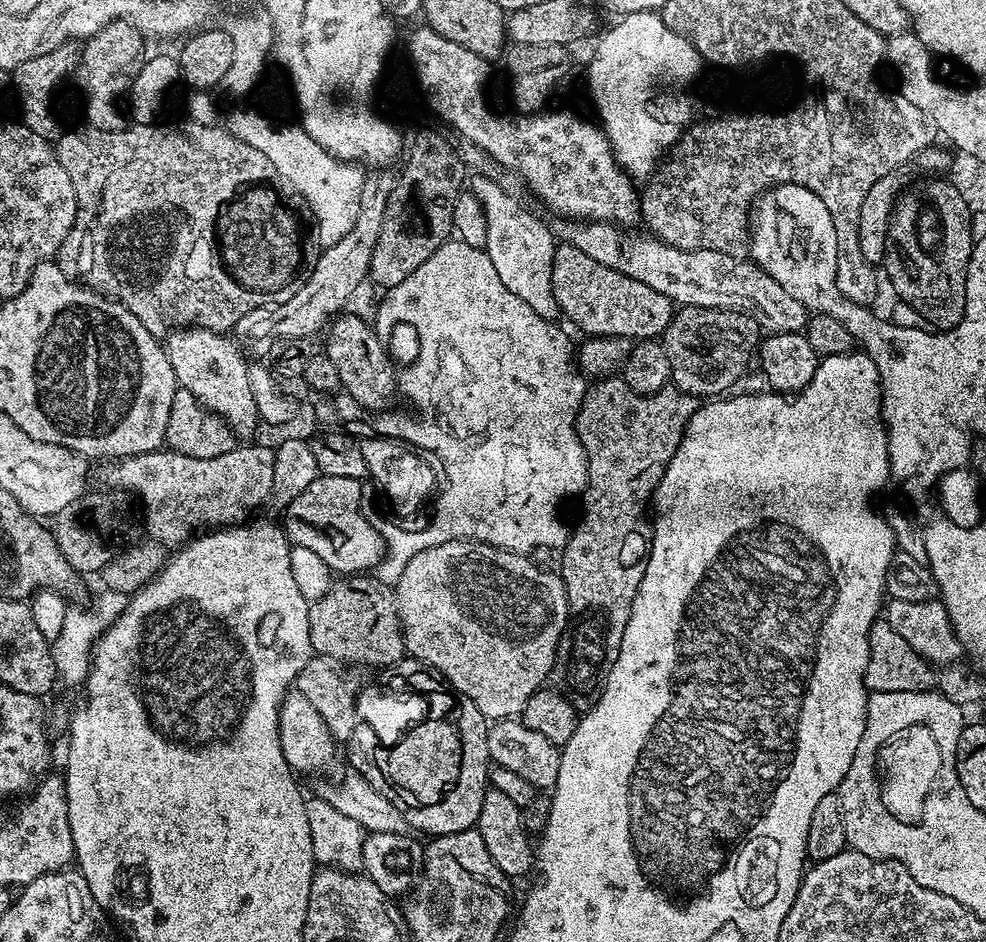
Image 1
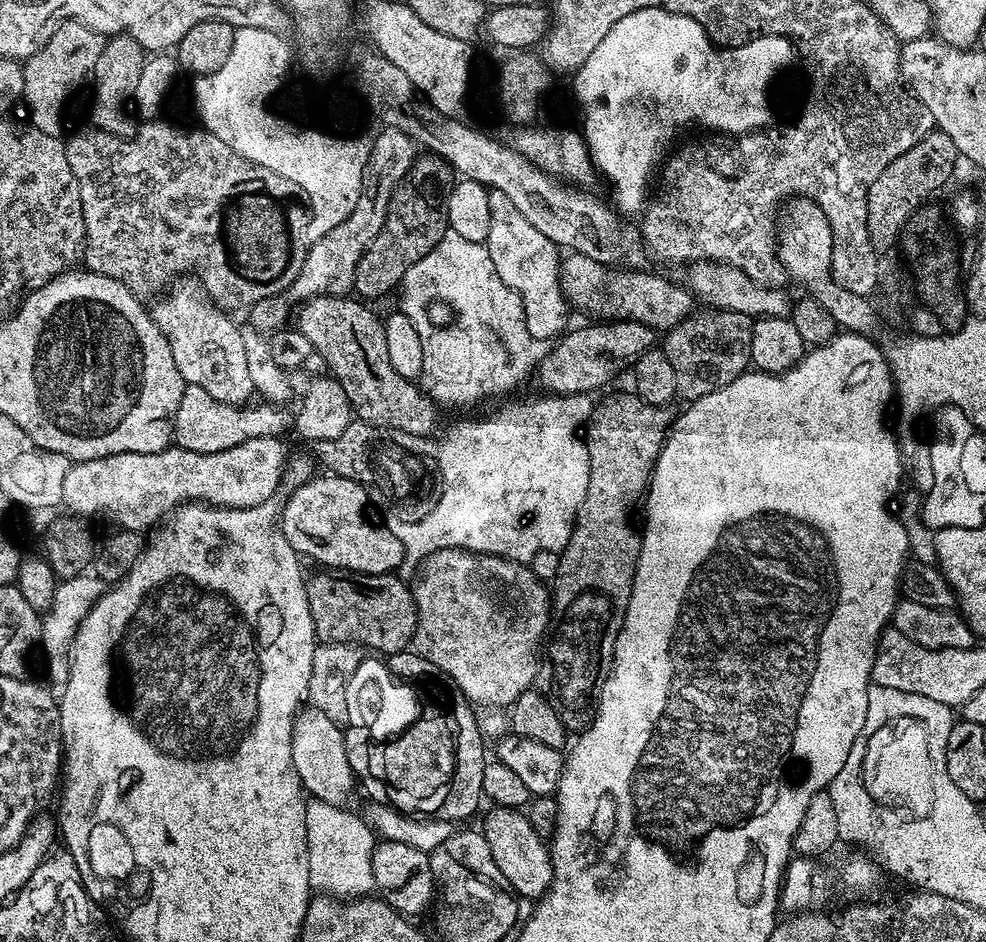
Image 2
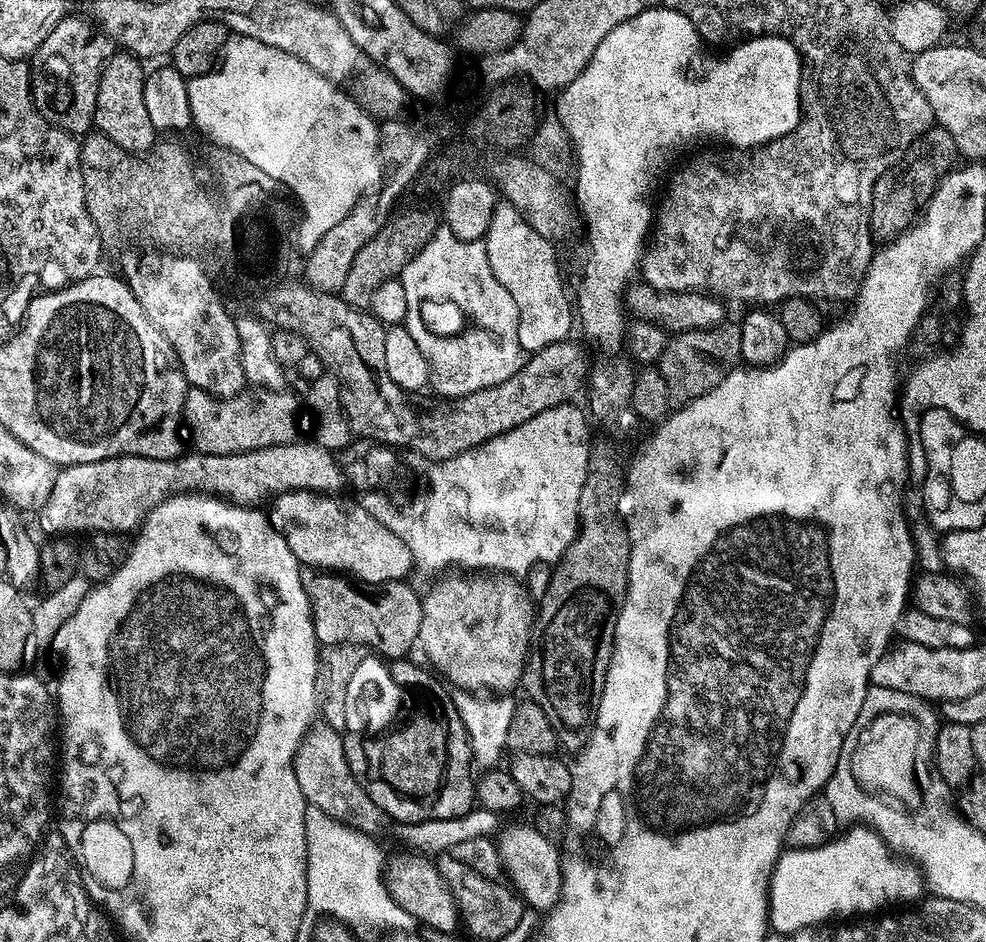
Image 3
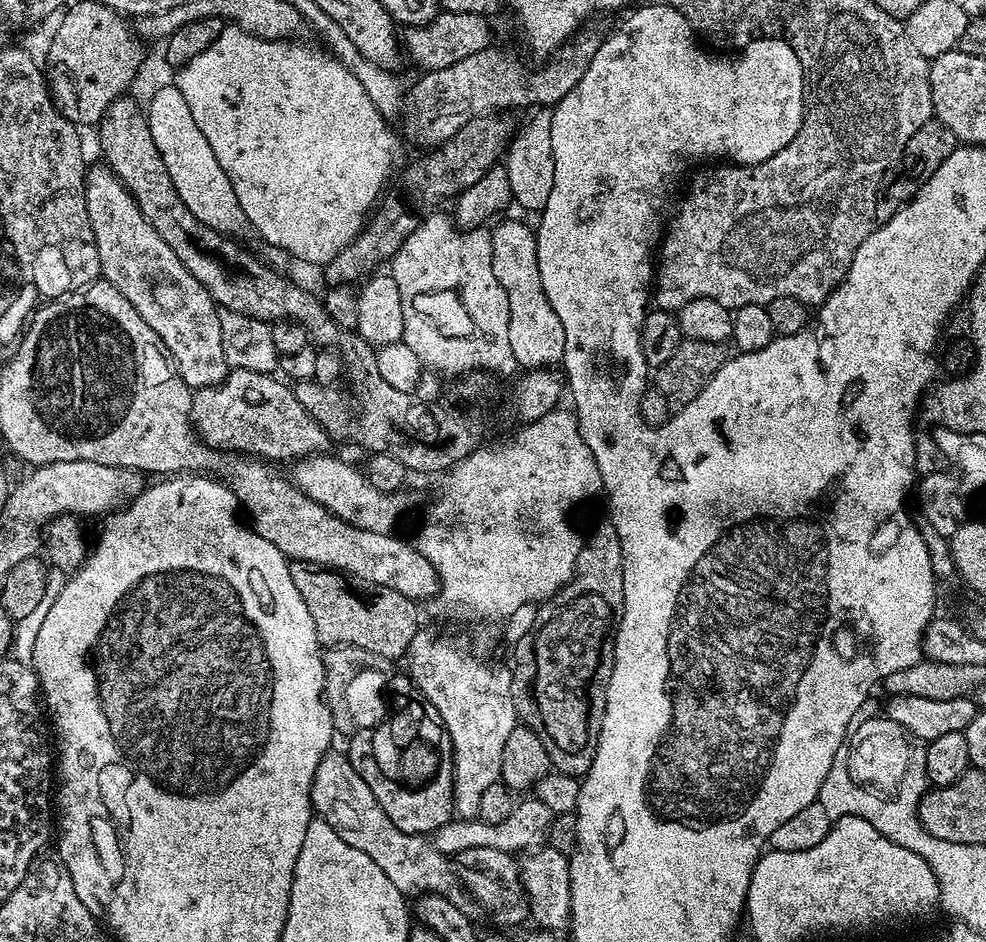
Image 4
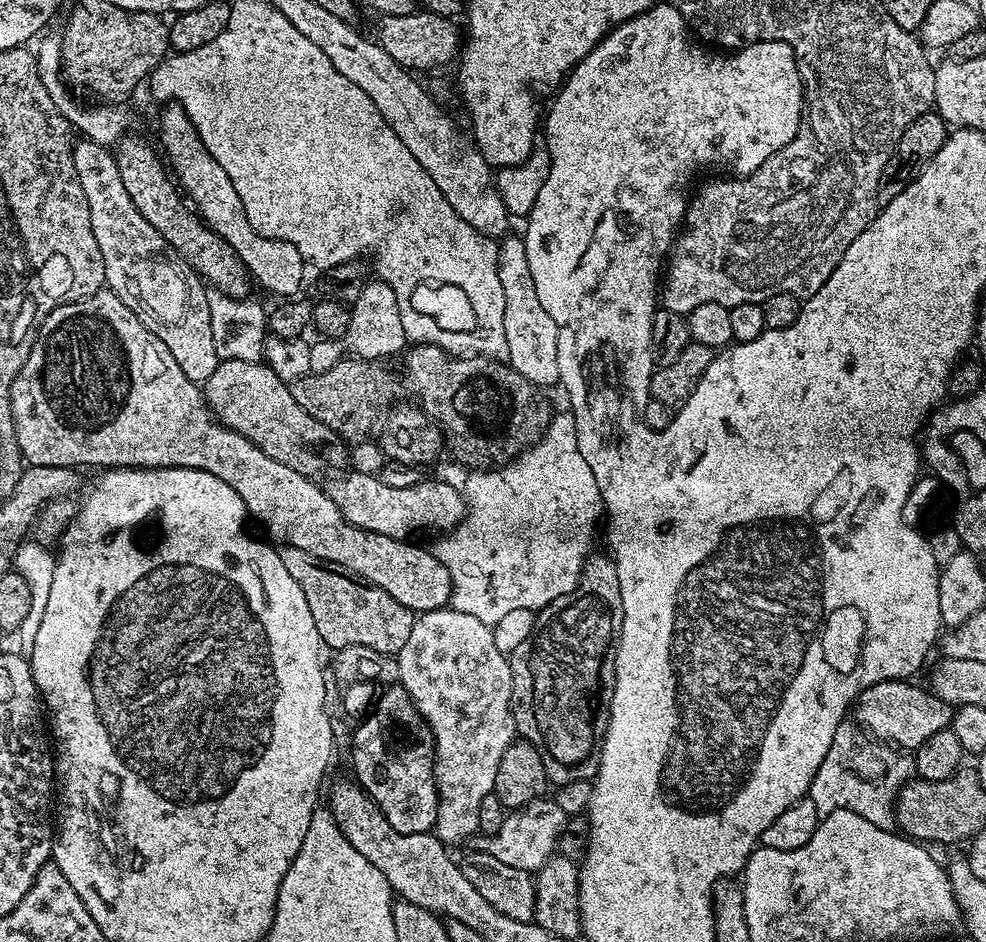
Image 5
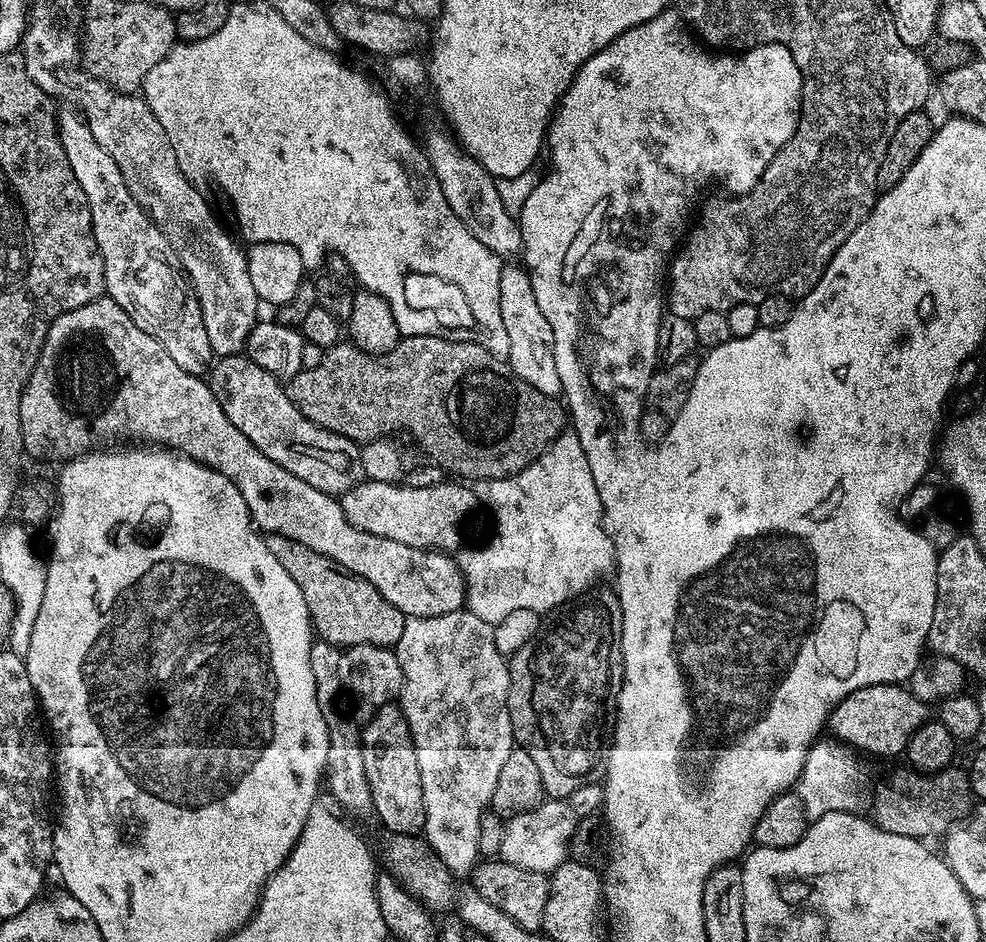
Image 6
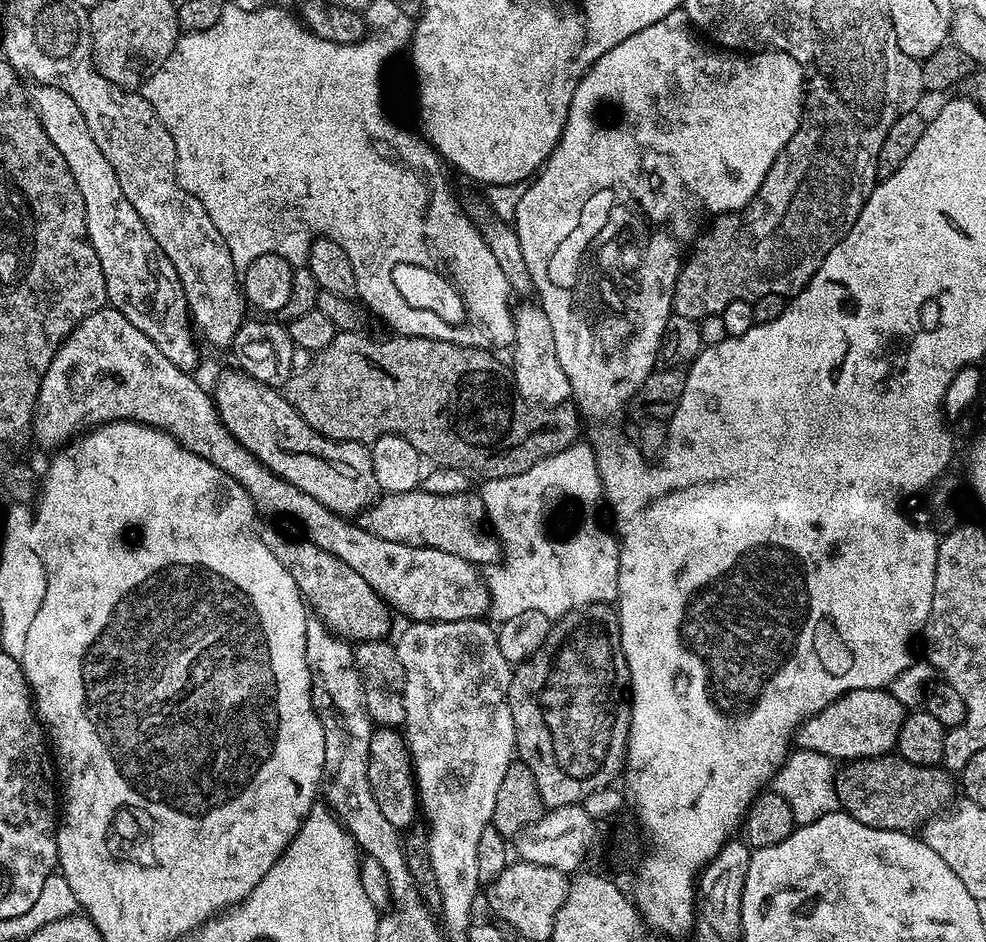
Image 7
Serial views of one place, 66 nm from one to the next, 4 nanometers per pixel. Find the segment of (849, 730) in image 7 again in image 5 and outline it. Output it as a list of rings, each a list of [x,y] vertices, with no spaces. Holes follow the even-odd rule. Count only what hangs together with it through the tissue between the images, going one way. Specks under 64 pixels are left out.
[[[883,680],[867,688],[856,699],[854,716],[856,712],[857,721],[855,720],[855,723],[863,731],[867,732],[873,741],[883,742],[900,750],[915,750],[918,746],[922,746],[922,742],[926,742],[926,738],[938,734],[938,730],[951,725],[954,708],[936,697],[927,687],[922,686],[922,688],[919,688],[918,685],[912,683],[916,682],[909,682],[908,680]]]

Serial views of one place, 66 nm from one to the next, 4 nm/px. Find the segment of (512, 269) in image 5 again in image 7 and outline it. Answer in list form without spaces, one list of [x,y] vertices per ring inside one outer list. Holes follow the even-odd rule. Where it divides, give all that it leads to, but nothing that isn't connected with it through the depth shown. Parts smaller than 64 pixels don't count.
[[[536,302],[515,305],[514,315],[516,325],[510,348],[510,372],[516,381],[516,389],[524,395],[525,400],[537,406],[565,403],[572,395],[572,387],[554,350],[554,330],[550,330],[550,318],[546,318],[543,308]]]

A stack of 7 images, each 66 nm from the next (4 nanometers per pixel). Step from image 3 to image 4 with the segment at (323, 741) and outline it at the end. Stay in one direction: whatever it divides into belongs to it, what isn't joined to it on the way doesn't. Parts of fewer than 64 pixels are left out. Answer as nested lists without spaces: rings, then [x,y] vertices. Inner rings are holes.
[[[336,751],[325,752],[314,770],[312,806],[315,815],[330,822],[330,826],[338,830],[338,838],[354,846],[354,850],[362,850],[362,854],[374,858],[382,874],[386,874],[386,878],[390,878],[390,882],[394,882],[400,892],[445,896],[454,902],[454,906],[458,906],[458,910],[462,910],[462,914],[475,917],[478,905],[461,884],[453,861],[440,853],[431,839],[398,830],[398,826],[386,818],[386,810],[378,806],[378,798],[374,798],[374,790],[366,786],[362,774],[354,770],[343,751]]]

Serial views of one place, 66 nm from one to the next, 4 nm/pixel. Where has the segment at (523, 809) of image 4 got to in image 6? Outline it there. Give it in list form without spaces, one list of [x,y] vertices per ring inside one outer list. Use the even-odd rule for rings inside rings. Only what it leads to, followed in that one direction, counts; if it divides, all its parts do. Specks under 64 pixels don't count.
[[[545,799],[534,810],[511,817],[505,823],[506,833],[499,859],[519,869],[549,875],[569,857],[570,840],[579,819],[571,801]]]

